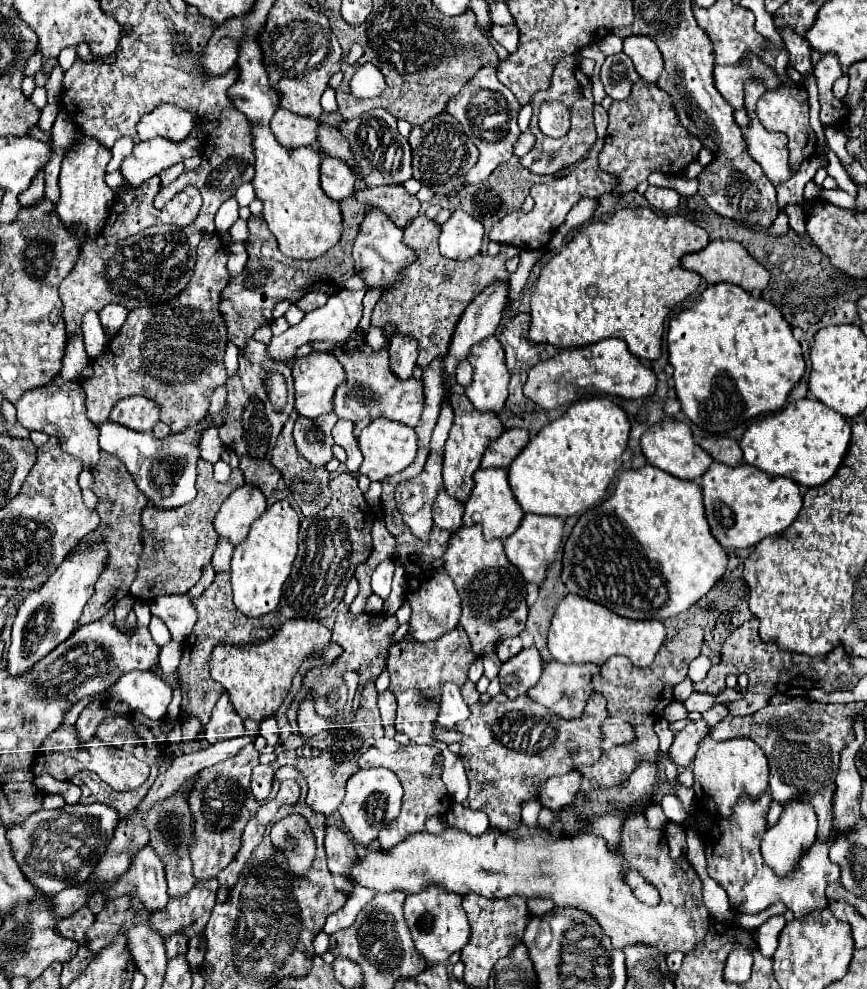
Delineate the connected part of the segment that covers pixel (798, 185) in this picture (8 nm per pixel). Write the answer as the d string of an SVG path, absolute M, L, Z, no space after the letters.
M817 155L805 159L801 163L799 171L791 179L787 179L785 183L779 183L777 185L779 207L785 207L787 203L799 203L799 201L803 201L803 187L813 179L815 171L819 167L825 167L825 165L827 165L827 161L821 159L821 157L817 157Z

